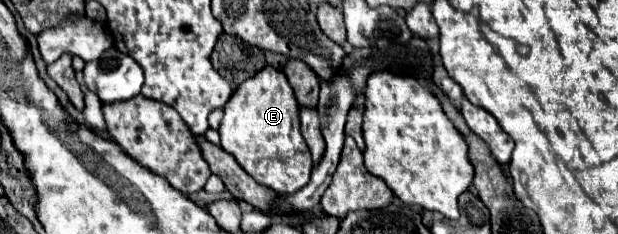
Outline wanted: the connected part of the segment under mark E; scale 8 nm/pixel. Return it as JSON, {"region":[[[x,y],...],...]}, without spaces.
{"region":[[[266,65],[250,81],[238,85],[224,105],[224,119],[220,123],[222,149],[228,151],[246,173],[258,183],[274,189],[280,195],[290,195],[310,181],[312,159],[304,137],[300,135],[300,105],[292,93],[286,75]]]}

